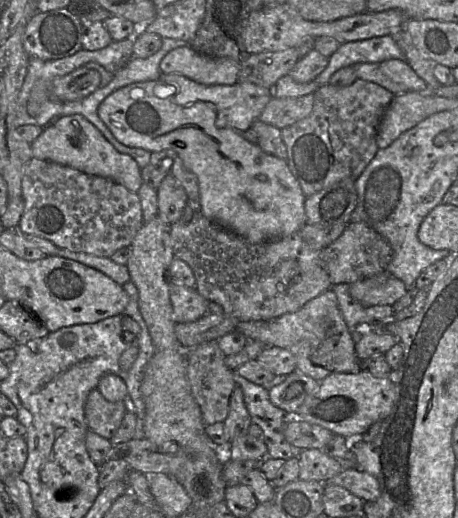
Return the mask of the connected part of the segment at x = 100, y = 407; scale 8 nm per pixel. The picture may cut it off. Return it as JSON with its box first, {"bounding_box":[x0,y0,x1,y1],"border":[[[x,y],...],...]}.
{"bounding_box":[84,388,130,440],"border":[[[98,388],[92,389],[84,405],[85,419],[89,430],[110,440],[130,408],[128,400],[110,402],[103,397]]]}

